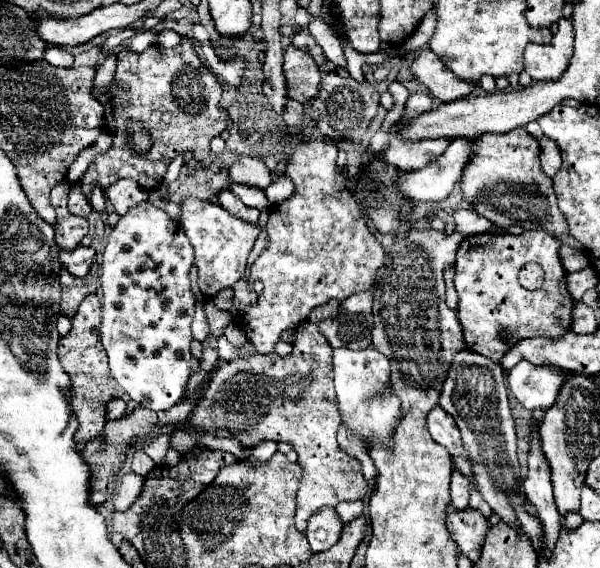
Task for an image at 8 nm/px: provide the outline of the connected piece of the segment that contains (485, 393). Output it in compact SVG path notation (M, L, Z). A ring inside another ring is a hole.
M464 348L456 354L448 370L448 376L440 390L438 406L446 410L460 428L462 444L466 446L466 456L474 466L474 488L506 524L516 526L524 534L528 534L534 548L542 552L542 526L538 524L536 516L530 516L524 510L526 496L522 494L514 418L510 412L502 366Z

